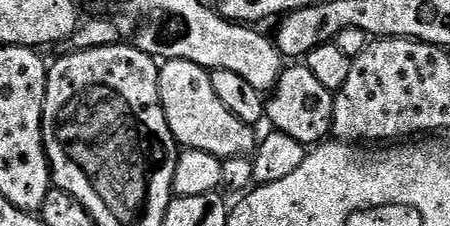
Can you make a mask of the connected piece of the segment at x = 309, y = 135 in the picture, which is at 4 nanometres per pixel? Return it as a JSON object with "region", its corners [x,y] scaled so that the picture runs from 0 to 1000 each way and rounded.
{"region":[[[658,279],[651,288],[658,288],[651,305],[649,292],[633,301],[631,319],[622,327],[611,394],[604,398],[593,434],[591,518],[598,540],[604,531],[602,566],[611,584],[644,597],[644,615],[662,615],[662,633],[671,633],[678,650],[700,650],[736,593],[729,588],[736,571],[740,584],[742,522],[751,500],[751,465],[742,442],[740,398],[716,385],[716,367],[707,367],[707,350],[698,350],[698,332],[684,305],[682,283]]]}

